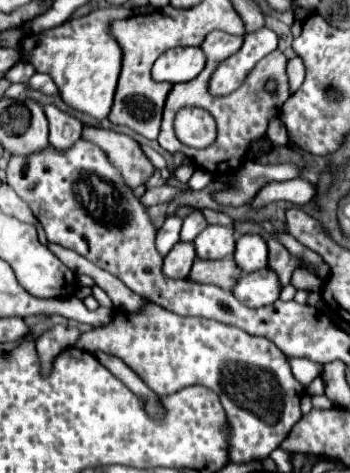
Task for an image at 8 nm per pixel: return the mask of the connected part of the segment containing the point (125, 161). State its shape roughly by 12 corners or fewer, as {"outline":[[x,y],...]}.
{"outline":[[101,127],[83,129],[129,187],[145,185],[155,171],[139,143]]}

